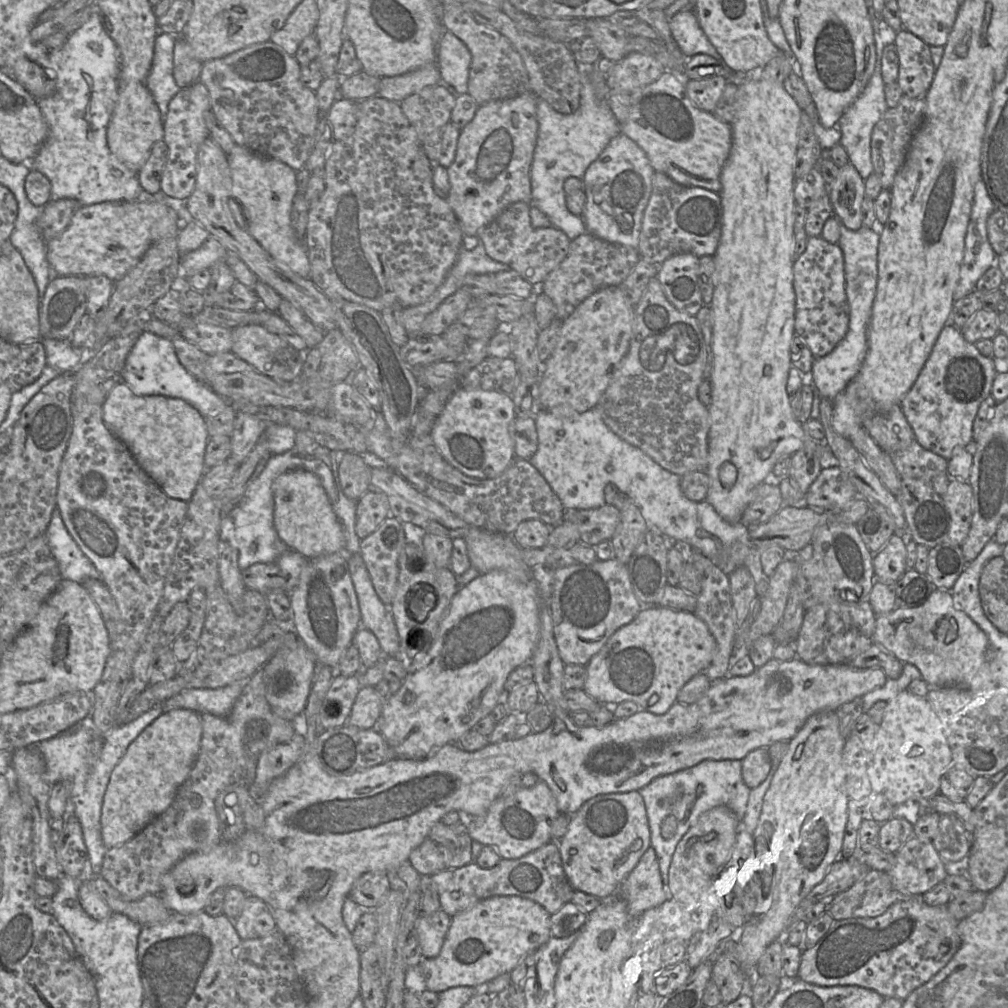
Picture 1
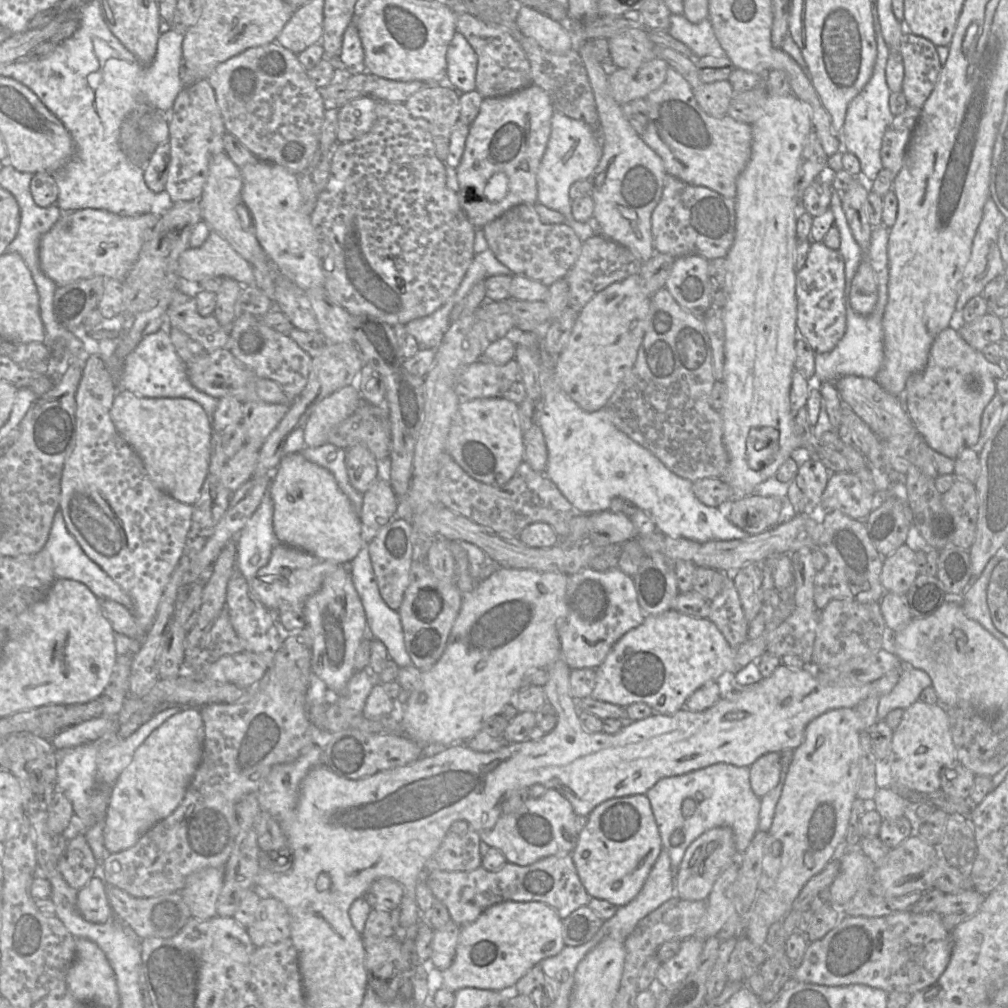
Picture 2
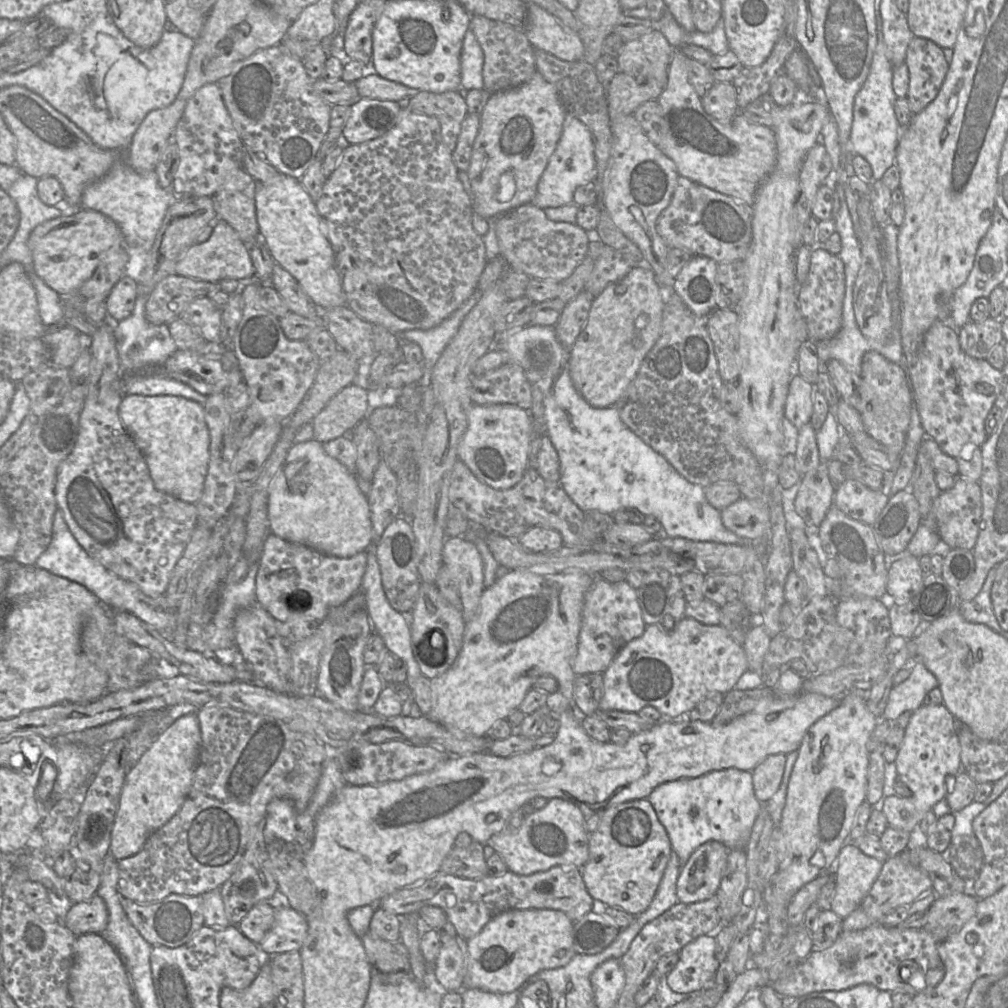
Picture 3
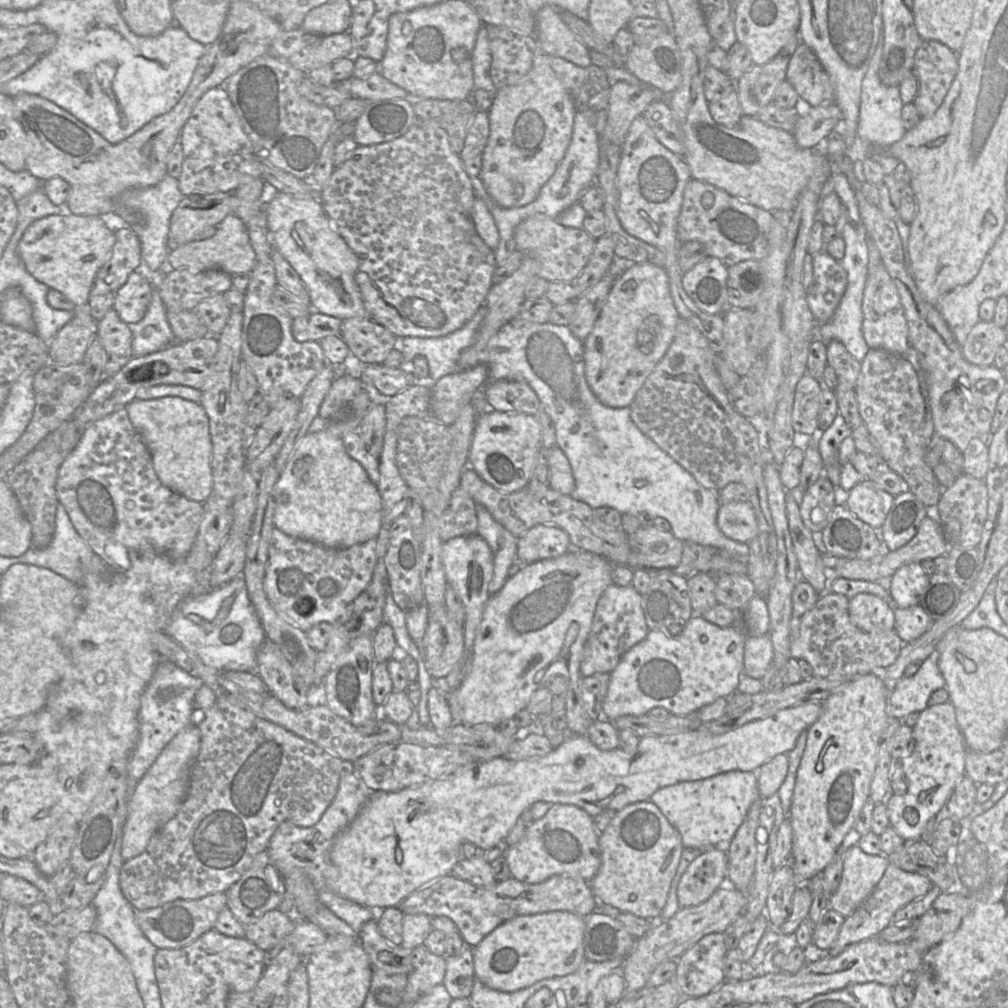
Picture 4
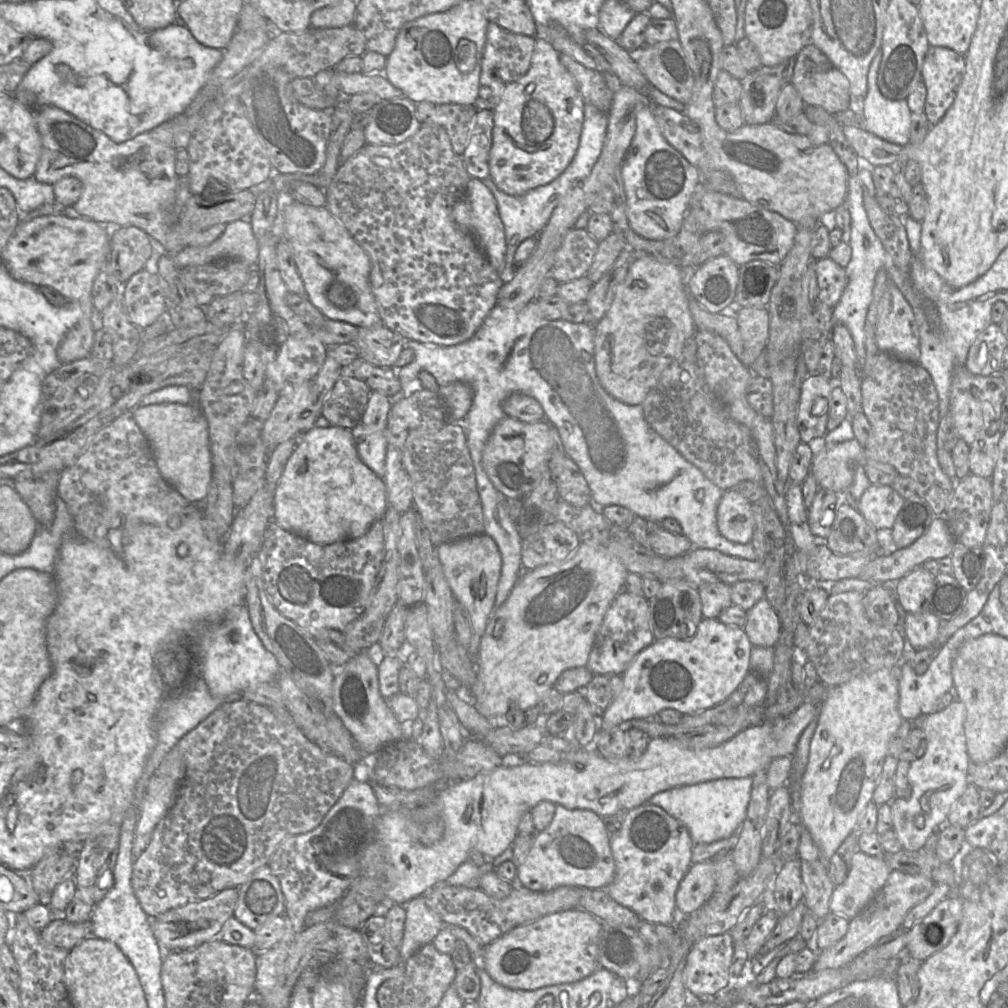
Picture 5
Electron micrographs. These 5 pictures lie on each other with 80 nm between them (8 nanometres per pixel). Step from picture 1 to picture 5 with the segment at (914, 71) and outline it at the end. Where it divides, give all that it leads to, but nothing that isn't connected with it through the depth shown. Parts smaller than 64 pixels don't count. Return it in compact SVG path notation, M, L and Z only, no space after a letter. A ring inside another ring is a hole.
M930 46L923 60L921 76L926 88L924 114L929 123L937 124L952 105L965 70L963 55L945 47Z

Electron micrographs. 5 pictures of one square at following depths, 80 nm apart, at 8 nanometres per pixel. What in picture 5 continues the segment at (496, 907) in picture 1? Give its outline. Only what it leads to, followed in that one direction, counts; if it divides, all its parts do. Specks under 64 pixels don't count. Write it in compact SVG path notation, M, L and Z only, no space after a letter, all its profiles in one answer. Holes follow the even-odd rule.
M586 910L551 913L517 926L487 945L483 967L493 980L513 989L536 990L576 982L601 967L598 962L600 932L600 921Z

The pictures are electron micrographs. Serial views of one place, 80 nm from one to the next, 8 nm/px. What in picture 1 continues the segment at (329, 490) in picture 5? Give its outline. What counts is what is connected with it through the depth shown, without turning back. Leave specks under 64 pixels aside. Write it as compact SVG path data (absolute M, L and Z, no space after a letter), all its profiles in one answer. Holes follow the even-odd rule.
M295 469L280 474L273 482L273 522L281 541L307 559L341 552L345 537L320 479L312 472Z

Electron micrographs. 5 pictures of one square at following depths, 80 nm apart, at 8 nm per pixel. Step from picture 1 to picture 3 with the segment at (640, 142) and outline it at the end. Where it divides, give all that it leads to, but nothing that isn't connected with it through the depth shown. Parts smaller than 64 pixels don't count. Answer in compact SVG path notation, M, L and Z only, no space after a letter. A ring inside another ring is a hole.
M679 50L669 65L666 87L656 100L663 115L661 140L657 147L674 162L679 176L752 205L759 185L776 163L773 129L751 123L739 113L726 124L708 115L701 97L689 82L686 56Z

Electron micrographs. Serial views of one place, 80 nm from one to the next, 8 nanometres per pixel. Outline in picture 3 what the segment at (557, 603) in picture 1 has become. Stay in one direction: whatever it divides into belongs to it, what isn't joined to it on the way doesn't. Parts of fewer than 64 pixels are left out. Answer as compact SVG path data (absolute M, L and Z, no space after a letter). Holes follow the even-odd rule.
M597 577L584 597L578 644L572 660L573 672L576 676L604 673L619 651L640 637L646 626L636 589L626 580L611 583Z

